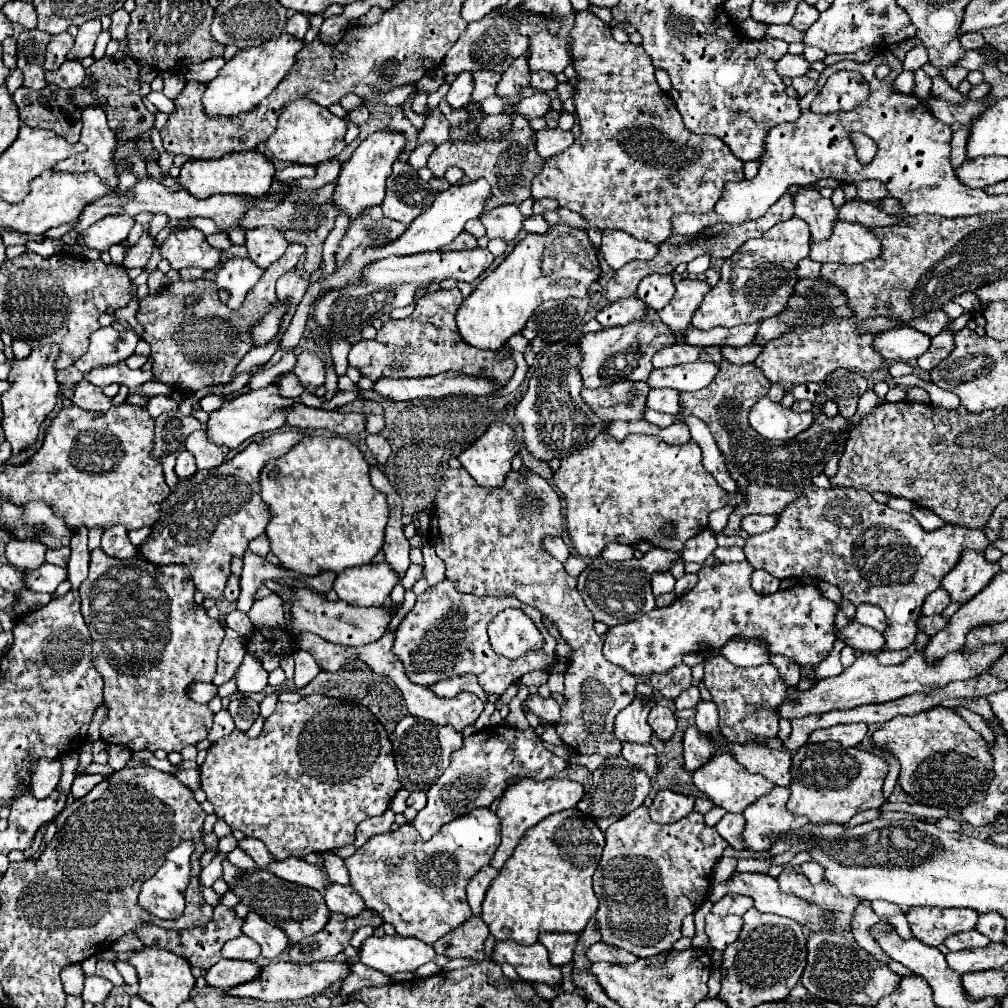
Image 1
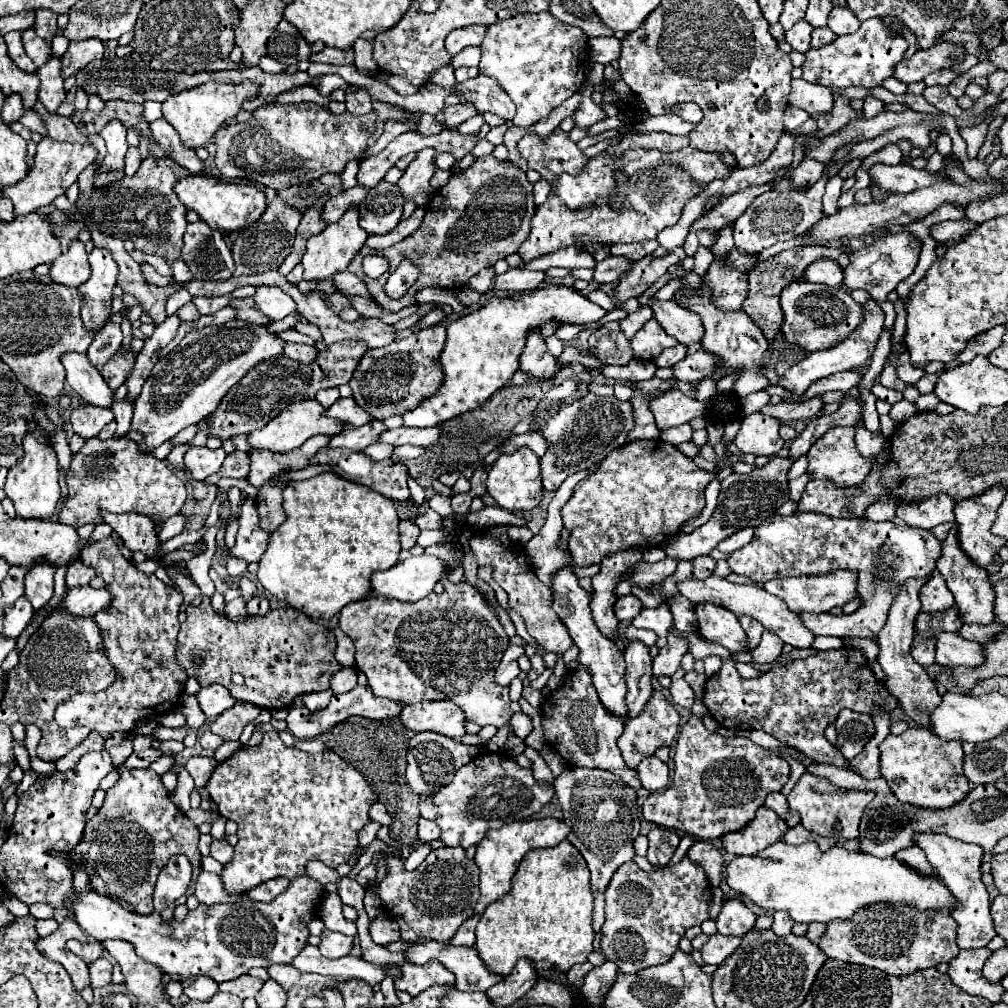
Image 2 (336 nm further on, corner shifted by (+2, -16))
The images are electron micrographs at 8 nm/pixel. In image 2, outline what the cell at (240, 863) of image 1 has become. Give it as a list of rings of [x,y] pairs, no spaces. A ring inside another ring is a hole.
[[[201,872],[195,880],[195,898],[203,904],[217,904],[217,902],[237,902],[241,900],[239,894],[229,896],[221,884],[219,874]]]

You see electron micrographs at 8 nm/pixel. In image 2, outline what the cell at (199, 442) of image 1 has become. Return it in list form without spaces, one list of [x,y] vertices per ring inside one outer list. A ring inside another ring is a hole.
[[[189,448],[185,452],[185,466],[193,480],[207,480],[211,474],[219,472],[225,456],[227,454],[223,448],[219,448],[219,450]]]

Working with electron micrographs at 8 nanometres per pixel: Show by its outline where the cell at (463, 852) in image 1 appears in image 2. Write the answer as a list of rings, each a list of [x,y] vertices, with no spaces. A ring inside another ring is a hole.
[[[463,848],[433,850],[425,862],[413,870],[403,870],[403,860],[383,856],[389,866],[387,878],[379,884],[379,896],[385,912],[399,924],[403,942],[435,940],[449,944],[457,928],[473,916],[473,904],[479,898],[479,868],[465,856]]]

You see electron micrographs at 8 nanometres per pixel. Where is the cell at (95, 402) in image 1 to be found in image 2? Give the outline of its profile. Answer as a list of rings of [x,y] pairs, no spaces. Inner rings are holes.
[[[79,406],[71,412],[71,426],[73,432],[81,438],[95,438],[103,426],[107,426],[113,420],[111,408],[97,408],[97,406]]]

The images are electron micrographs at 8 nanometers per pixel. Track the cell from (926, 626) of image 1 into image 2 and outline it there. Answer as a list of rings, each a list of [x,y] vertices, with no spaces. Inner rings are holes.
[[[993,622],[993,624],[989,624],[989,626],[965,624],[965,626],[959,630],[959,634],[961,634],[963,638],[967,638],[967,640],[981,642],[981,640],[991,640],[993,636],[997,636],[997,628],[1001,628],[999,622]]]

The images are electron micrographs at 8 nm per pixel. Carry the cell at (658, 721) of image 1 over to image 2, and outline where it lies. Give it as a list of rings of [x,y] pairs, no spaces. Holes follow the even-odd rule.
[[[649,756],[649,758],[645,758],[635,770],[637,770],[637,778],[639,778],[639,782],[641,782],[641,786],[643,786],[645,790],[657,792],[657,790],[667,788],[669,768],[667,768],[667,764],[663,764],[659,758]]]

